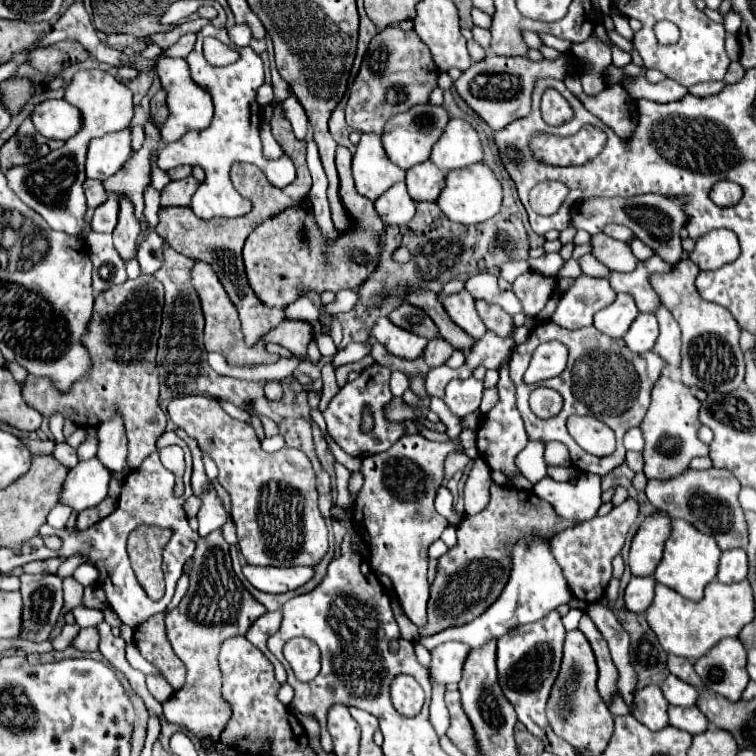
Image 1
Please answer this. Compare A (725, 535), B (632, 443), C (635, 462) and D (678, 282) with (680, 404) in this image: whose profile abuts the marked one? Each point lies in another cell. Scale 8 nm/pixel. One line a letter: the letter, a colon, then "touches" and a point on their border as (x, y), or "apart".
A: touches (668, 479)
B: touches (642, 437)
C: touches (644, 461)
D: touches (686, 384)

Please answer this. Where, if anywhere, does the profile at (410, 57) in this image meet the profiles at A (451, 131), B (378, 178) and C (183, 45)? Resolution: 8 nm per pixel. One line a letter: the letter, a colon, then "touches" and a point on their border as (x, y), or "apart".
A: apart
B: touches (371, 133)
C: apart

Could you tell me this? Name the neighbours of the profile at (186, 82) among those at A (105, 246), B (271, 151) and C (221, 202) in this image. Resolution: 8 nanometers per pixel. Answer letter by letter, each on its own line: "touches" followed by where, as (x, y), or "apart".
A: apart
B: apart
C: touches (211, 100)

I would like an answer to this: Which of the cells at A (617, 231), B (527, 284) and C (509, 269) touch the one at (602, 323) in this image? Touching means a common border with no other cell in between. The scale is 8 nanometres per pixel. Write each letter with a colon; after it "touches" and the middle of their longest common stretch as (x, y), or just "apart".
A: apart
B: apart
C: apart

